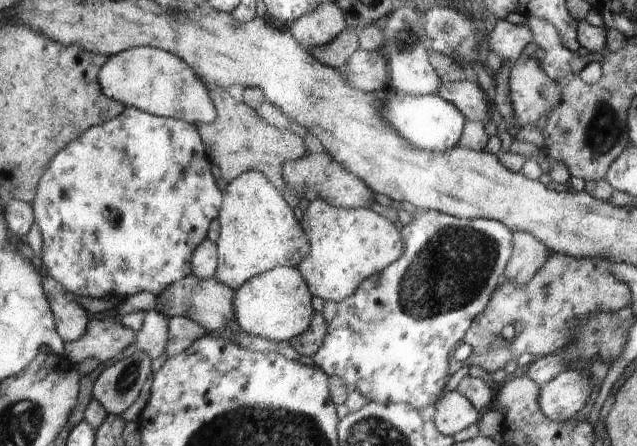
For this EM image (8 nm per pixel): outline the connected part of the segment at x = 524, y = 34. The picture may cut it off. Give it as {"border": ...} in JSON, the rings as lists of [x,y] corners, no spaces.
{"border":[[[498,19],[494,31],[489,35],[485,53],[494,52],[512,63],[522,56],[525,46],[533,42],[534,34],[528,25],[514,25],[506,19]]]}

